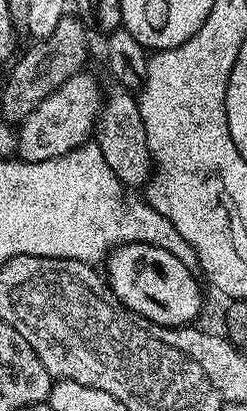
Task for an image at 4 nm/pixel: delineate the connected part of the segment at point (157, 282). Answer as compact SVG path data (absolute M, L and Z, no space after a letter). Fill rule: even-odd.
M125 242L110 251L104 263L104 274L109 281L110 291L129 310L161 326L185 326L193 323L193 318L202 310L202 290L194 279L195 271L184 268L184 264L180 264L172 252L164 252L164 248L156 248L147 242Z

